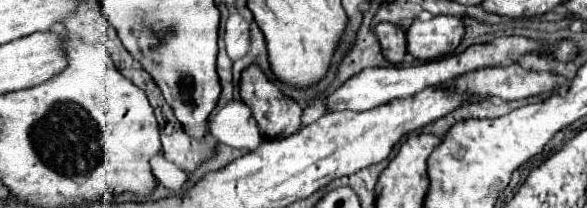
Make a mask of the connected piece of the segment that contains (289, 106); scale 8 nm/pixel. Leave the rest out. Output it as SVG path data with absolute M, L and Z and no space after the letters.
M249 65L247 69L241 71L241 81L239 81L239 93L241 93L241 99L249 105L253 117L257 119L259 123L259 131L263 137L283 137L283 135L291 135L291 133L297 133L297 129L301 127L301 107L299 103L285 95L279 87L277 81L271 81L259 65Z

